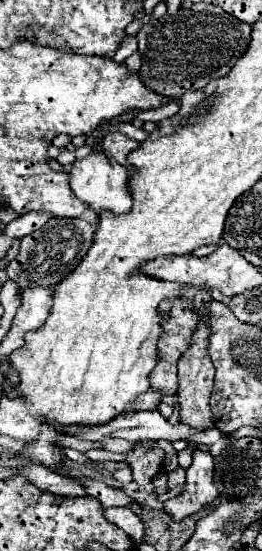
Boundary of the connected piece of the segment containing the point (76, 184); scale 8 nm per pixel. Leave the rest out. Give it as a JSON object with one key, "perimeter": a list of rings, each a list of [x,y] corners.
{"perimeter":[[[93,149],[83,159],[73,161],[71,171],[69,171],[71,191],[83,203],[91,205],[95,209],[95,213],[101,213],[105,209],[109,209],[113,213],[127,213],[131,209],[131,195],[129,195],[129,187],[127,187],[127,179],[129,179],[127,169],[121,167],[117,161],[111,161],[107,157],[107,153],[101,149]]]}

